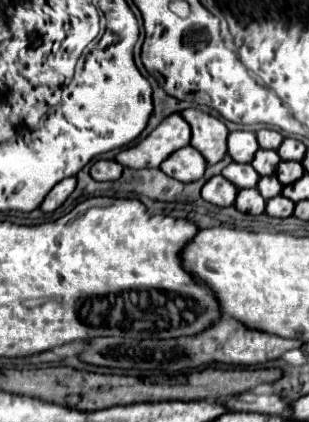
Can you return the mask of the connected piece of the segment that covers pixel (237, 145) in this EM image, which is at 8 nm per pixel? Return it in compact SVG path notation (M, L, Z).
M230 132L228 136L228 154L234 162L252 162L258 148L258 140L252 132Z

